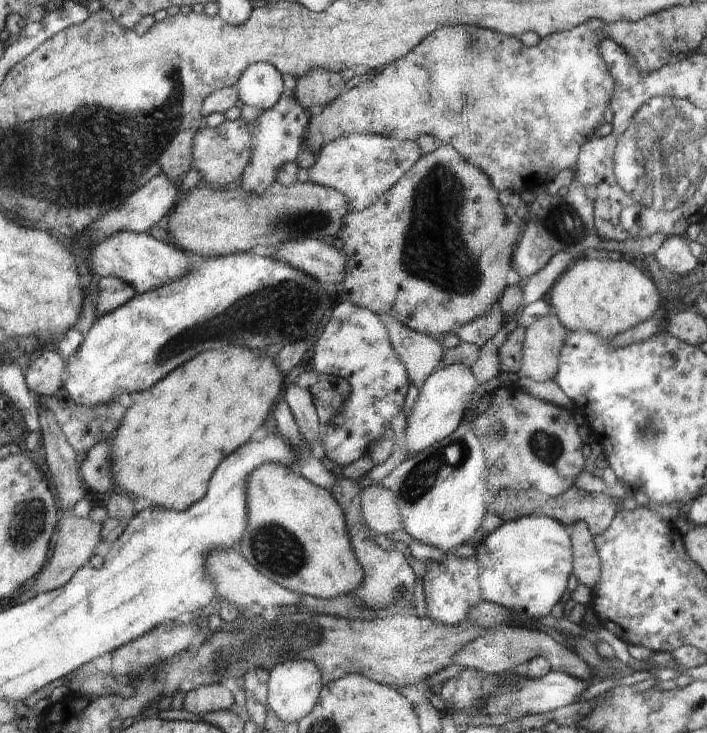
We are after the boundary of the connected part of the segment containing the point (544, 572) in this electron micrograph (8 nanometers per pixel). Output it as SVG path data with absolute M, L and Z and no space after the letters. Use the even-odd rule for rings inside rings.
M528 515L503 522L484 540L484 548L480 548L482 556L478 558L492 562L480 564L479 586L483 600L500 604L531 623L541 622L542 616L546 616L566 592L572 574L570 537L562 523L549 516Z

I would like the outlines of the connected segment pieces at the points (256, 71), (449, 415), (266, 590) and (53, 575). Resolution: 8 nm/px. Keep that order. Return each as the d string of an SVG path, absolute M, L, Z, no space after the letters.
M256 63L244 70L238 84L243 104L260 110L269 109L287 92L282 73L270 63Z
M464 364L444 366L428 376L428 380L419 390L414 408L407 407L406 446L409 456L436 445L436 442L444 440L459 428L460 418L472 402L472 390L478 387L476 382L478 380L472 374L471 366Z
M228 548L228 550L214 550L214 554L208 558L208 572L214 578L218 586L218 596L223 599L223 604L232 604L240 609L248 609L252 604L260 606L298 606L300 595L292 592L280 584L272 582L269 578L254 566L240 548Z
M74 508L63 511L56 550L53 550L48 566L40 574L40 580L33 586L37 595L64 588L84 565L90 564L96 556L96 548L99 544L104 543L104 523L96 522L88 517L80 517Z

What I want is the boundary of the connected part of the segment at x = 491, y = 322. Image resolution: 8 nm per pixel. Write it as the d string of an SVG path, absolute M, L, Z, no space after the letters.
M498 304L493 305L476 321L468 322L456 330L456 336L461 342L476 345L479 348L498 332L504 325L505 316Z

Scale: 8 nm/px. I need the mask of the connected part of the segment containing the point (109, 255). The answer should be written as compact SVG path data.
M127 230L100 242L90 257L90 264L93 272L102 277L114 275L126 280L128 284L135 286L136 290L142 294L154 290L154 288L168 286L168 284L178 282L184 276L188 276L188 272L192 272L196 267L192 266L192 260L186 253L187 251L180 246L157 240L152 234Z

